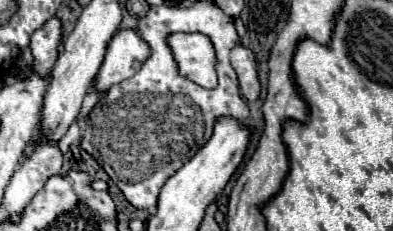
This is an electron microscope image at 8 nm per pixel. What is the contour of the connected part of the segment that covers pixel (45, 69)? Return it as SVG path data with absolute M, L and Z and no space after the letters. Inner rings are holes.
M50 17L40 29L32 33L30 49L34 55L34 63L30 69L38 69L38 73L50 73L56 57L58 57L58 45L64 39L62 21L58 17Z

